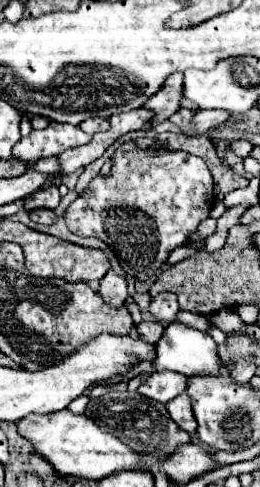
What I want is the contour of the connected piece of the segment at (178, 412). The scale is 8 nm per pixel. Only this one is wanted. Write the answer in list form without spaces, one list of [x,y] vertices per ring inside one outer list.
[[[179,394],[175,400],[171,400],[167,404],[167,410],[171,414],[171,418],[175,420],[175,424],[185,430],[187,434],[195,434],[197,432],[197,422],[195,422],[195,416],[191,414],[191,402],[187,398],[187,394]]]

